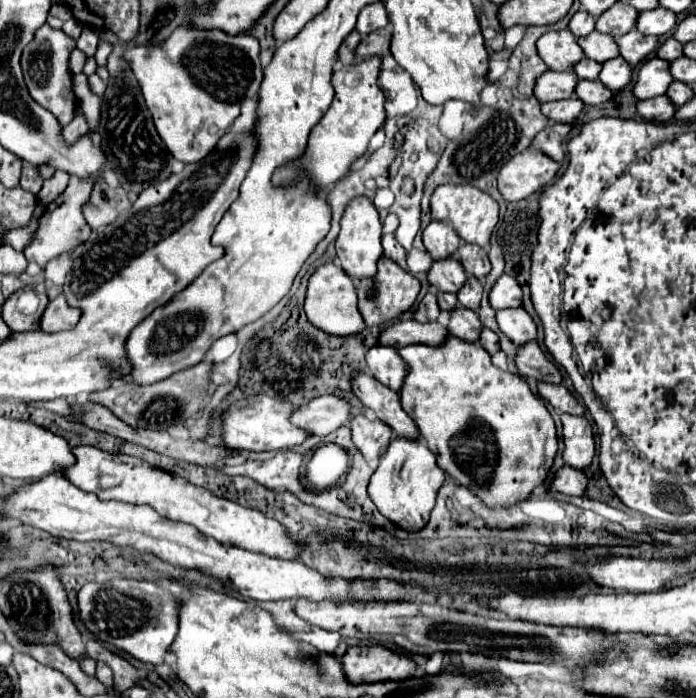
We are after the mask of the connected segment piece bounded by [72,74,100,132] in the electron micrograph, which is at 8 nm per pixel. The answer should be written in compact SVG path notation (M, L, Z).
M76 74L72 82L74 82L74 94L76 94L76 98L78 98L78 102L84 110L90 132L94 132L96 124L98 124L98 118L100 118L100 98L90 92L88 78L84 74Z

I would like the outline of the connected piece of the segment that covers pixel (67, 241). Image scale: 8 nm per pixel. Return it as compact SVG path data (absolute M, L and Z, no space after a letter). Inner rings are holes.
M70 178L68 188L46 206L42 218L40 218L40 228L32 240L32 244L24 250L24 256L28 262L36 262L42 268L58 254L72 250L74 246L78 246L82 240L88 240L90 236L90 228L82 216L82 206L86 204L90 192L92 192L93 180L92 178Z

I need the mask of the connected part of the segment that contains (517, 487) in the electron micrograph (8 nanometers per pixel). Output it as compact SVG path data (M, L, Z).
M450 332L442 346L414 344L398 350L398 354L406 366L410 366L400 390L402 408L416 422L420 436L428 442L430 450L438 454L438 464L446 474L454 476L458 484L470 488L488 506L518 504L532 494L534 486L544 484L558 450L556 426L542 398L532 394L522 376L496 368L490 354L478 342L454 338Z

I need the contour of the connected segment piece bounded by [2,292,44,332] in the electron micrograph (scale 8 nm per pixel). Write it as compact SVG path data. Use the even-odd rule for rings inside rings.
M14 292L14 294L6 300L4 310L2 310L2 316L4 316L4 320L8 322L10 330L14 330L14 332L40 330L40 316L42 316L44 310L38 310L38 312L34 312L34 314L30 314L30 316L18 312L18 308L16 308L18 296L20 296L20 292Z

